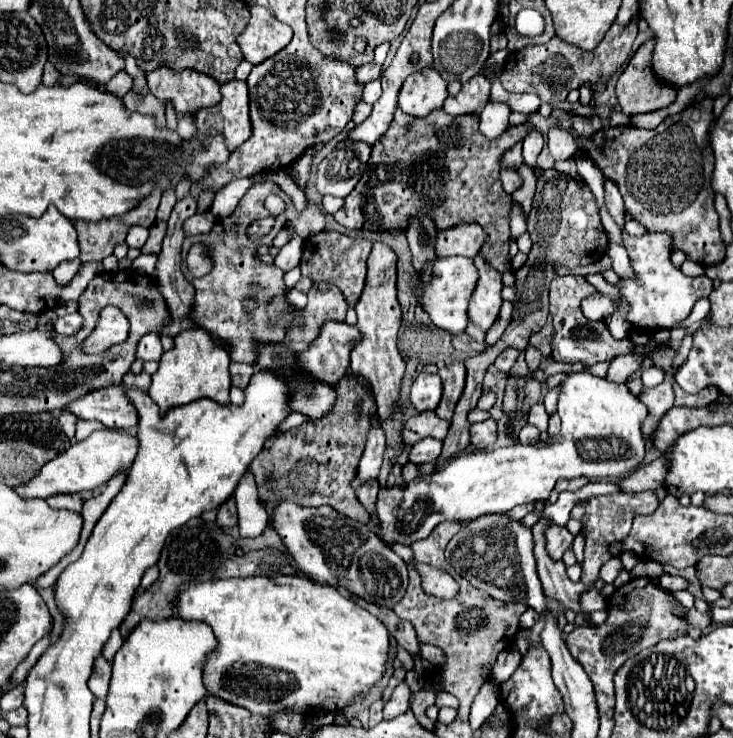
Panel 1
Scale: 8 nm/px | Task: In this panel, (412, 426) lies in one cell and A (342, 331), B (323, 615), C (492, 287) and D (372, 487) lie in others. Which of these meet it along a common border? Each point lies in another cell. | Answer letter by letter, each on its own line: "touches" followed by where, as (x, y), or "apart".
A: apart
B: apart
C: apart
D: apart

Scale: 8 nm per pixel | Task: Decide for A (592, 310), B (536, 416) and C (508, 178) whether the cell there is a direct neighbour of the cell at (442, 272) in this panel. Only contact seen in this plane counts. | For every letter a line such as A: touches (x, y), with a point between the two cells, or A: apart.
A: apart
B: apart
C: apart

